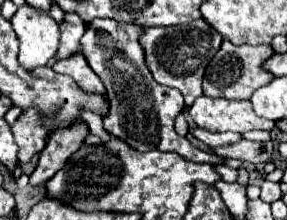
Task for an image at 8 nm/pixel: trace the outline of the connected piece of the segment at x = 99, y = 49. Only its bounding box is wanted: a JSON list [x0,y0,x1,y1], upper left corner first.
[81,19,224,164]

